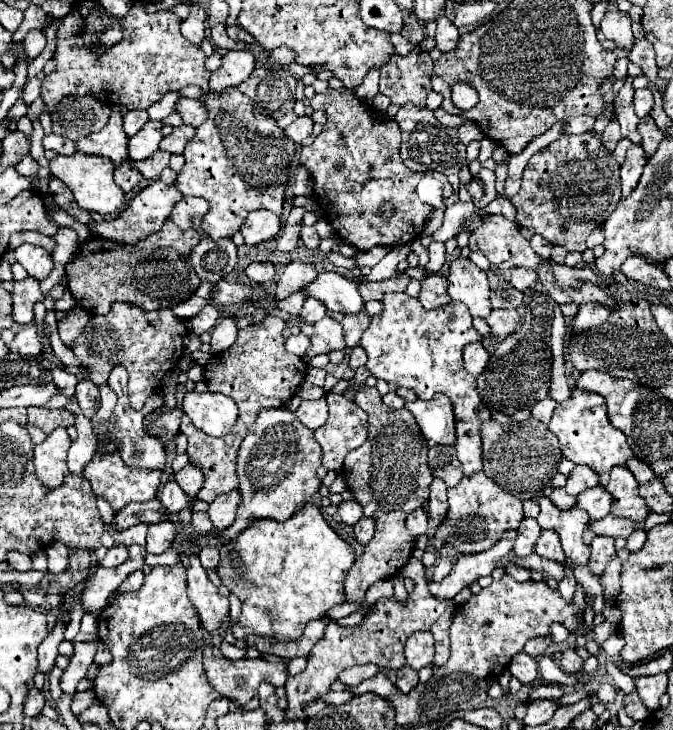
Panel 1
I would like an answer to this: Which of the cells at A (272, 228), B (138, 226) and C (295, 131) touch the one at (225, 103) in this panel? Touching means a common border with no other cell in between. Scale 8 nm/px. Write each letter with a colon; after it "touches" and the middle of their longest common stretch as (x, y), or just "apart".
A: touches (258, 209)
B: touches (179, 190)
C: touches (288, 137)

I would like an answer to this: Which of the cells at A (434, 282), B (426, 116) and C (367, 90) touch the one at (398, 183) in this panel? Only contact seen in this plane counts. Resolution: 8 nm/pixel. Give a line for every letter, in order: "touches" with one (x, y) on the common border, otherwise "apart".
A: apart
B: touches (402, 158)
C: touches (361, 99)

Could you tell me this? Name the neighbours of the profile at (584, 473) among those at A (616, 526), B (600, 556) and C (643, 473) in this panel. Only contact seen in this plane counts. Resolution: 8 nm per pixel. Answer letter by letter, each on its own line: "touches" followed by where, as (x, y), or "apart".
A: apart
B: apart
C: apart

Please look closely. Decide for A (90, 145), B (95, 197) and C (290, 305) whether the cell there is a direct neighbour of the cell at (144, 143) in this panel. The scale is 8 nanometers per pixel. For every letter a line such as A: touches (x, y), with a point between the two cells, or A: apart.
A: touches (127, 149)
B: apart
C: apart

